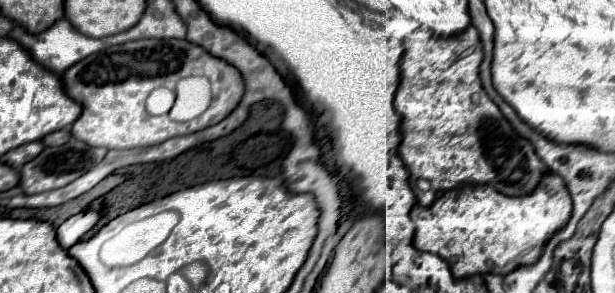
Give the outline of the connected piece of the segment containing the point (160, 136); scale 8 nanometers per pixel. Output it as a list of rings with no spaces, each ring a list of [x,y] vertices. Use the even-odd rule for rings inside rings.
[[[140,39],[106,47],[66,69],[62,73],[62,85],[66,95],[82,105],[82,115],[70,127],[72,137],[90,147],[106,149],[150,147],[176,135],[206,129],[230,115],[244,95],[242,77],[232,65],[212,57],[186,39]],[[188,75],[204,75],[212,83],[212,105],[200,117],[192,119],[192,123],[180,123],[168,115],[156,117],[146,111],[146,99],[154,89],[174,89],[176,81]]]

